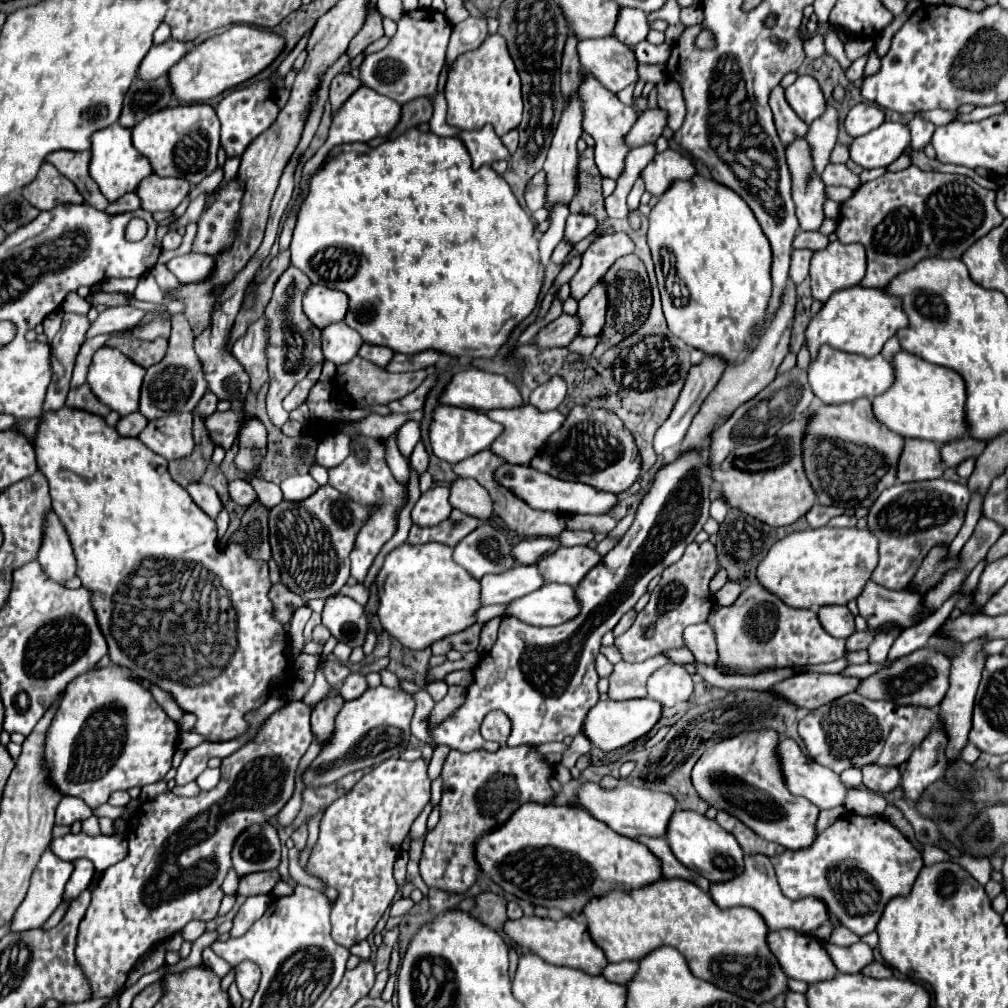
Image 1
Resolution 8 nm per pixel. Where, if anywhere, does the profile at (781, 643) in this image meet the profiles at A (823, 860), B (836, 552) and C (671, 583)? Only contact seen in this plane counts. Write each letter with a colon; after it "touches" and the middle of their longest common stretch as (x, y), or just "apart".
A: apart
B: touches (781, 599)
C: touches (708, 614)

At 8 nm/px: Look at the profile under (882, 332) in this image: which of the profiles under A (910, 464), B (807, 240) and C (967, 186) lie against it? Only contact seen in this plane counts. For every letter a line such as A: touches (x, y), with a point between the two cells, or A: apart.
A: apart
B: apart
C: touches (870, 287)

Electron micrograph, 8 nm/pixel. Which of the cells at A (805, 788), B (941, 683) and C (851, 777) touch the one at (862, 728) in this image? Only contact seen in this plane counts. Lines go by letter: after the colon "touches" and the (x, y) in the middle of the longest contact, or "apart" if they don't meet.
A: touches (817, 761)
B: touches (892, 701)
C: touches (850, 767)

